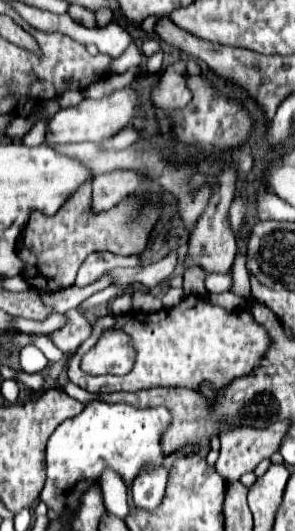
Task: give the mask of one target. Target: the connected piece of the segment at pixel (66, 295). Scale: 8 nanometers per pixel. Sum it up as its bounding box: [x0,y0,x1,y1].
[40,276,112,312]

